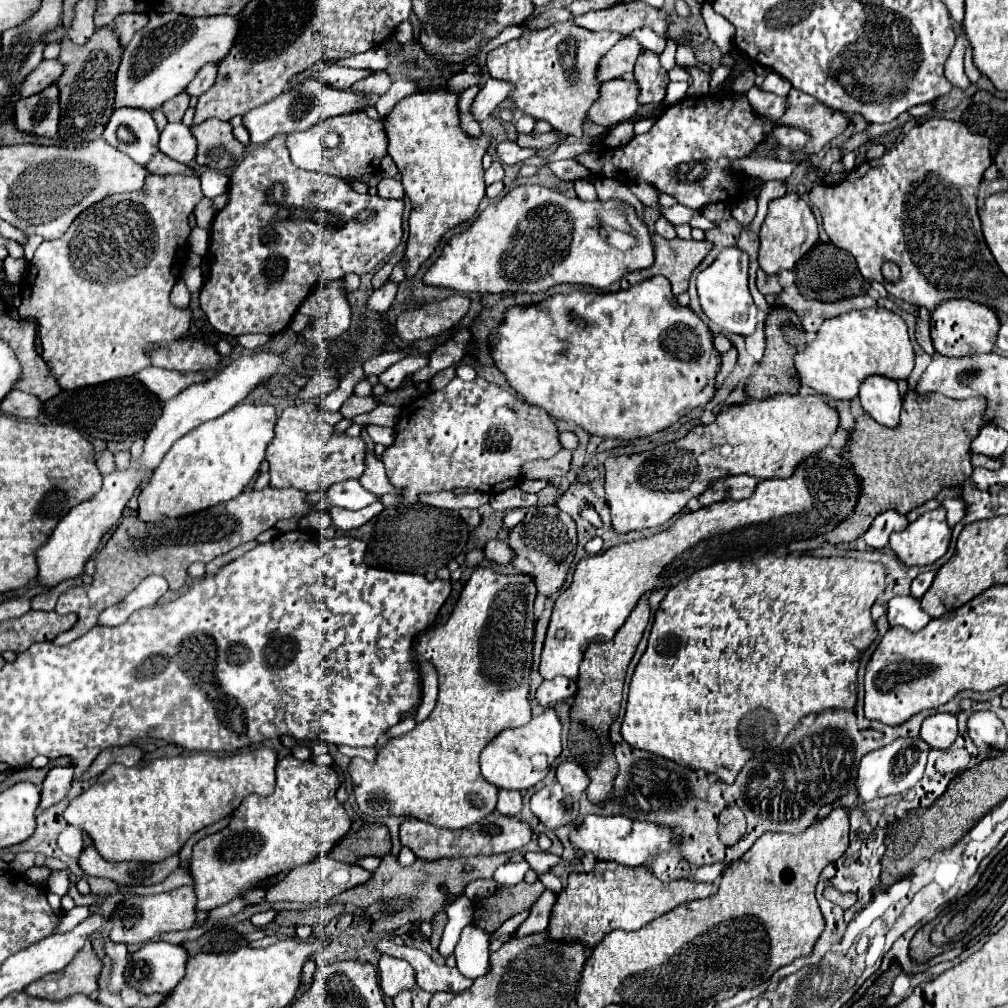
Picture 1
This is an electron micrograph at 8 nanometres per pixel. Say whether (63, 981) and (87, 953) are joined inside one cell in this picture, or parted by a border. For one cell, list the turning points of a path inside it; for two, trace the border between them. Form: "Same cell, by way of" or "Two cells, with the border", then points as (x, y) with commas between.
Same cell, by way of (77, 968)

